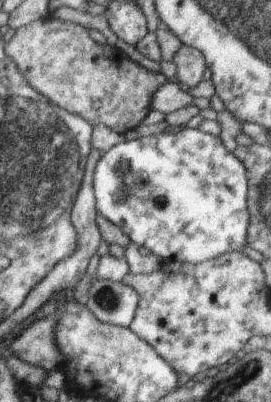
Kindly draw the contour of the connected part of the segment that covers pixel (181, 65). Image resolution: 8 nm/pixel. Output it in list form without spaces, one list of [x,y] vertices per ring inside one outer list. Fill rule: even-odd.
[[[183,45],[171,61],[176,65],[176,77],[181,85],[196,87],[204,78],[206,70],[204,56],[193,47]]]

